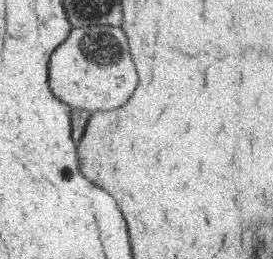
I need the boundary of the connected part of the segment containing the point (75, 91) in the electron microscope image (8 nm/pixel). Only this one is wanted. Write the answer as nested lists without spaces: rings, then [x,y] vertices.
[[[97,26],[73,29],[67,41],[51,54],[49,87],[57,99],[73,109],[93,113],[121,107],[137,87],[137,71],[123,29]]]

